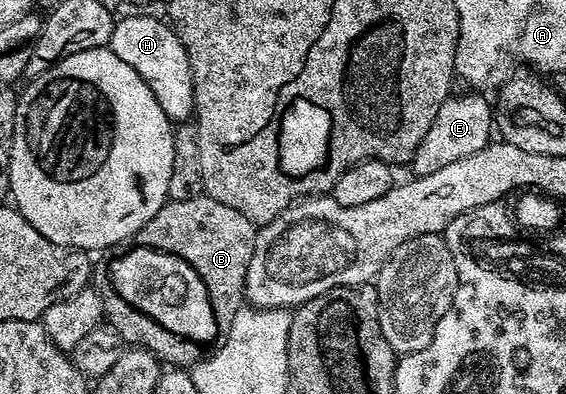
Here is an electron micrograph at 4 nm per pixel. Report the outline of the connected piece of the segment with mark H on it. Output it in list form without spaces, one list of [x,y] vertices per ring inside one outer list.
[[[146,17],[119,19],[112,30],[108,47],[116,54],[116,58],[120,58],[120,62],[128,62],[128,66],[132,66],[132,70],[136,70],[136,74],[148,82],[152,94],[156,94],[156,102],[160,102],[160,110],[168,114],[170,121],[191,119],[194,111],[194,87],[188,54],[166,20]]]

